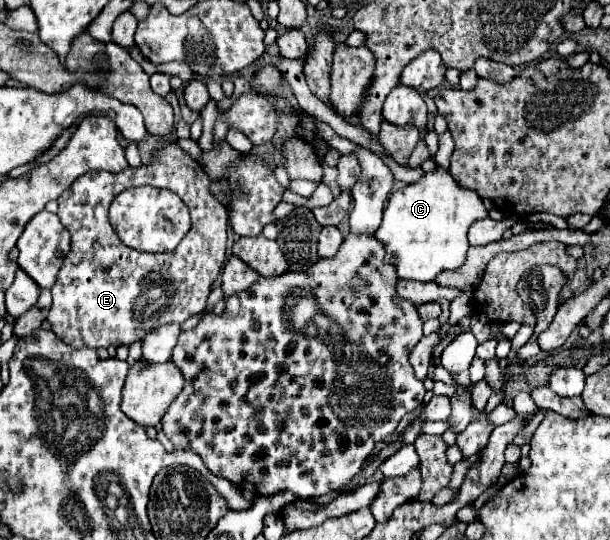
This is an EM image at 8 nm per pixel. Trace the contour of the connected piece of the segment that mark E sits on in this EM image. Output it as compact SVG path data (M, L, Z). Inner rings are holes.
M166 142L162 148L158 148L156 156L152 158L152 164L148 166L126 168L124 172L118 174L102 172L102 170L86 172L86 176L74 180L74 184L58 198L60 204L58 218L72 236L72 248L52 288L54 302L48 314L52 332L74 348L82 348L82 346L108 348L110 344L130 346L162 324L182 324L190 316L200 314L202 308L206 306L206 296L210 294L210 288L222 270L222 262L226 260L224 252L228 238L228 212L226 208L222 208L222 204L218 204L218 200L214 200L214 196L210 196L208 184L210 178L206 176L202 166L174 142ZM144 184L154 188L166 188L178 194L192 214L190 232L172 252L148 254L148 252L132 250L118 238L118 234L108 222L108 206L112 204L112 200L126 188L144 186Z

